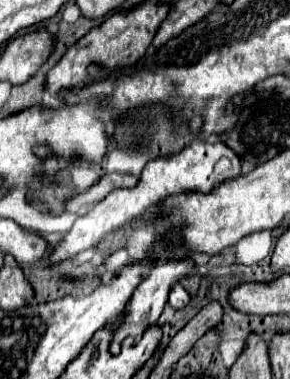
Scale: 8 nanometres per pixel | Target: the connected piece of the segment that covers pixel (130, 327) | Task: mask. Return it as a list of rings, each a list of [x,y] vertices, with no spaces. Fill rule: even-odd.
[[[171,259],[167,263],[159,263],[149,271],[149,277],[145,277],[141,281],[141,285],[137,285],[137,289],[133,291],[129,303],[125,305],[125,309],[121,311],[121,327],[117,327],[117,331],[113,331],[113,343],[109,343],[109,351],[113,351],[113,355],[117,355],[117,351],[121,351],[121,345],[127,337],[133,339],[133,343],[137,343],[137,339],[141,339],[141,335],[145,333],[145,327],[155,325],[165,303],[169,297],[169,289],[175,281],[181,279],[181,275],[191,273],[195,269],[195,263],[189,259]]]

